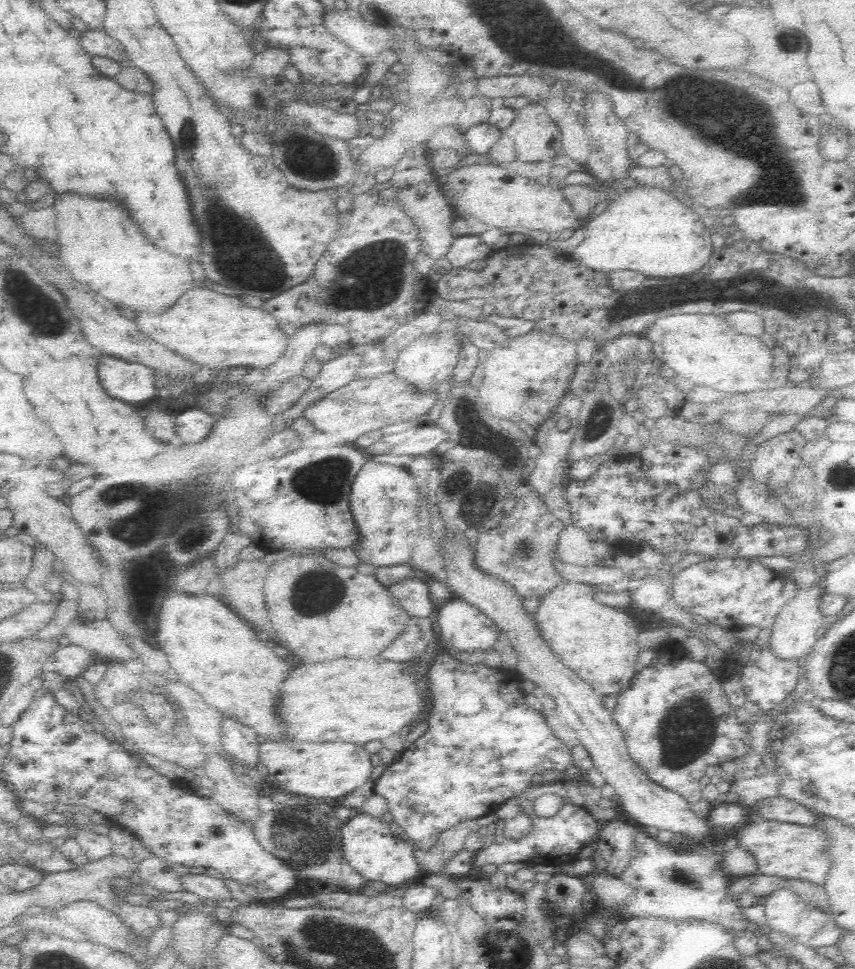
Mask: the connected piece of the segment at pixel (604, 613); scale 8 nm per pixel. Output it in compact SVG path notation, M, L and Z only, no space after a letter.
M573 581L566 582L558 588L554 588L552 592L546 594L542 598L537 599L534 602L535 608L535 619L537 627L541 632L542 638L550 645L550 648L554 651L554 654L559 656L562 664L565 664L570 670L573 670L584 682L587 682L595 691L603 694L603 696L616 697L619 692L625 691L631 686L631 682L635 677L635 674L639 671L637 667L636 659L640 652L640 645L638 642L639 632L643 629L643 625L640 624L627 610L626 605L621 601L619 596L608 596L593 586L586 585L583 583L574 583Z

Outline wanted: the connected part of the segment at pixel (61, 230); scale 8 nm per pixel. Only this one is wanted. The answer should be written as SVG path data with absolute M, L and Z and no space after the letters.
M62 194L56 200L55 209L58 220L56 222L56 242L59 246L59 256L61 260L64 260L64 266L72 272L72 276L78 282L88 284L94 292L98 292L100 296L104 296L112 304L126 308L126 310L132 310L132 312L138 312L138 314L140 312L164 314L164 310L174 306L174 302L178 302L178 298L182 294L186 294L186 290L192 288L192 280L198 284L198 274L194 270L190 270L190 266L186 266L186 262L182 262L180 258L170 256L166 252L160 252L156 246L152 246L146 240L146 236L138 232L136 222L130 218L126 208L122 208L120 204L100 200L100 198L90 198L90 196Z

